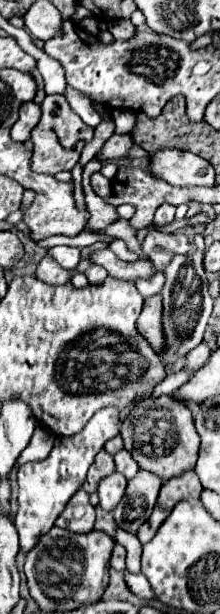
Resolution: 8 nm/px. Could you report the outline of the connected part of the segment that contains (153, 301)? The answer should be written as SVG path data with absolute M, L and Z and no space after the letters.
M153 295L145 301L143 311L137 319L137 331L147 339L147 343L159 353L163 349L163 331L161 331L161 299Z

